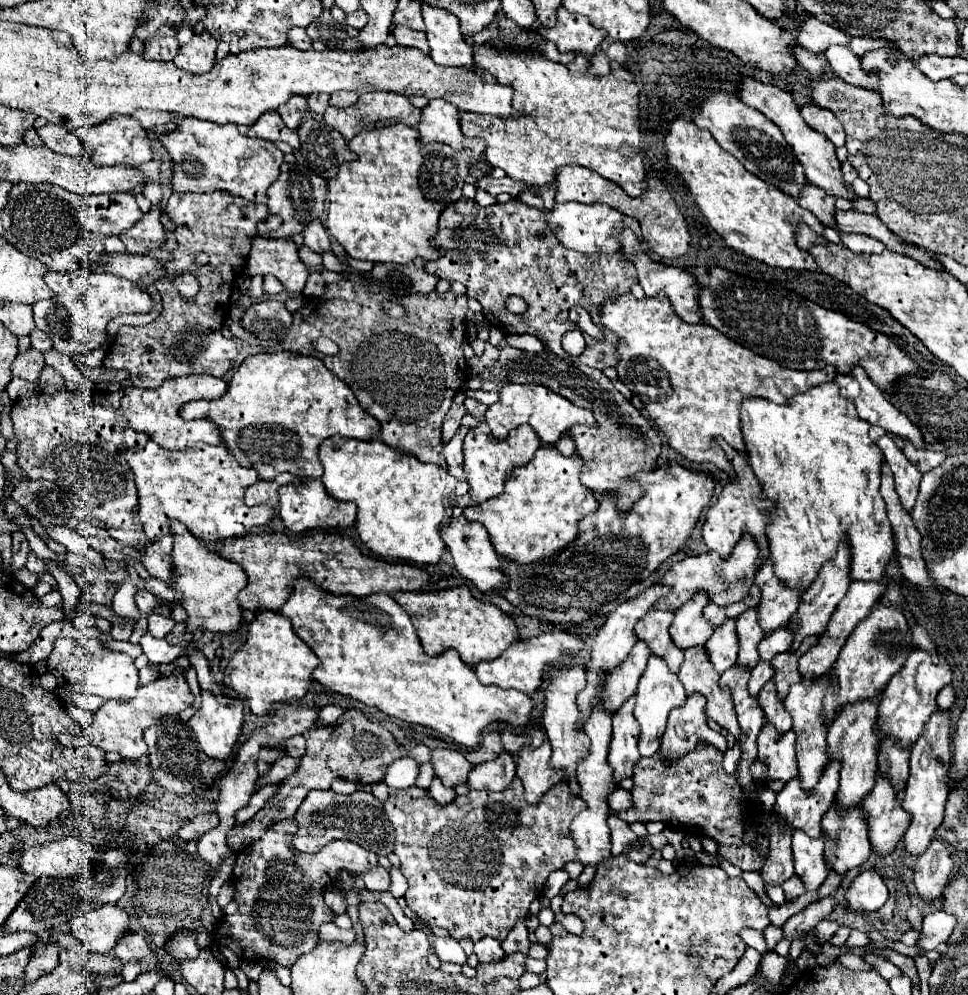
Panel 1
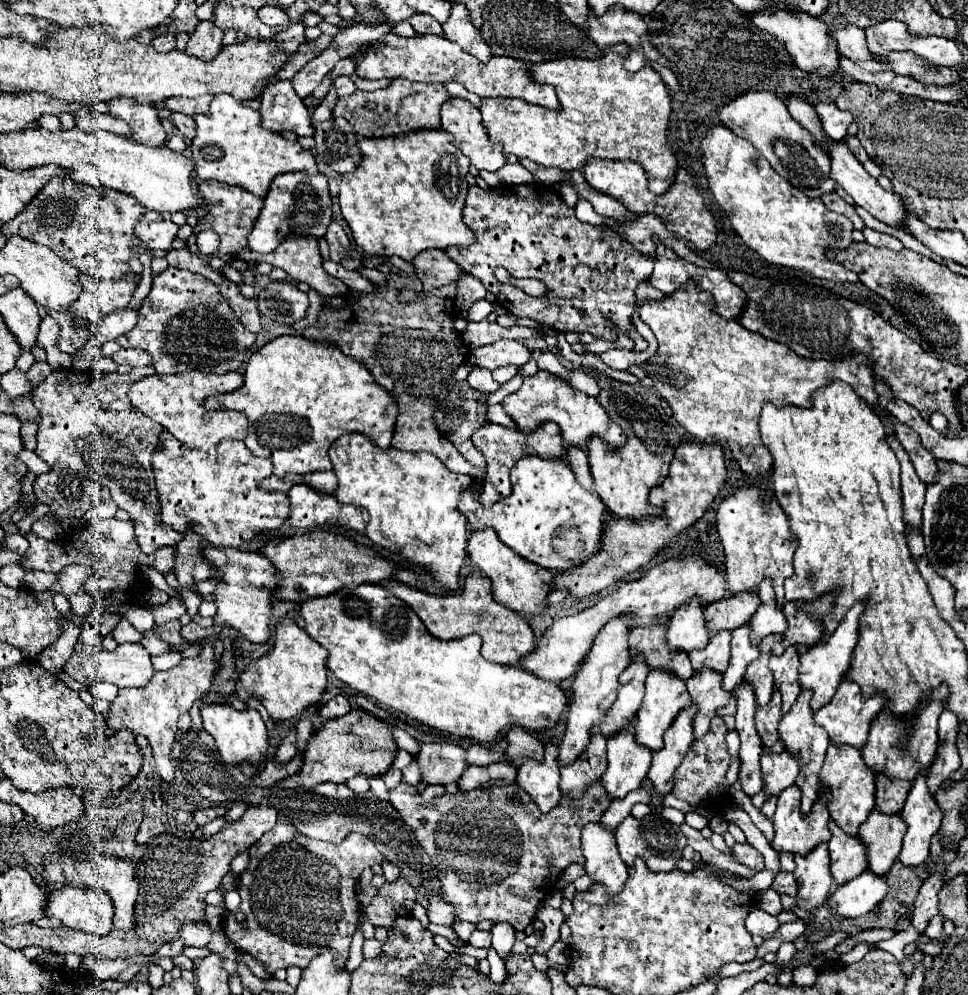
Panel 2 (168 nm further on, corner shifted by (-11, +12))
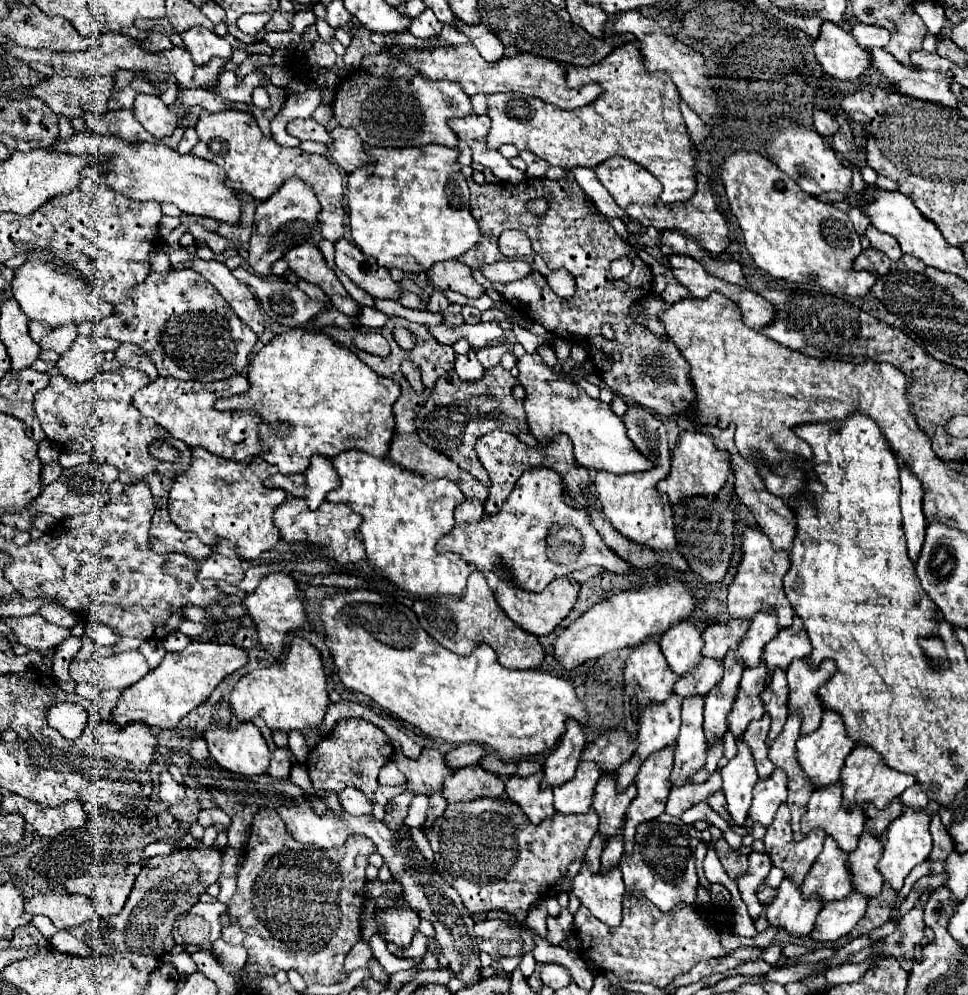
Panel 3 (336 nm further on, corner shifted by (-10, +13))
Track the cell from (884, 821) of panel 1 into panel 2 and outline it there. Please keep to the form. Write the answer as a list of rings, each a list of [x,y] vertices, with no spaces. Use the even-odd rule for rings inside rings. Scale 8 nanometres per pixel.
[[[875,809],[871,811],[869,819],[859,829],[859,839],[865,845],[865,855],[867,855],[867,861],[869,861],[869,871],[873,875],[883,877],[891,869],[891,865],[897,859],[897,851],[901,851],[901,837],[903,835],[905,835],[905,825],[903,825],[899,815],[883,815],[883,813],[877,813]]]

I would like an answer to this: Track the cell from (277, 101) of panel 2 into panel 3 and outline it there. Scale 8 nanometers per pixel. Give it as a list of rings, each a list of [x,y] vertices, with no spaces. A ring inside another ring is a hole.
[[[312,118],[308,120],[290,120],[288,126],[286,126],[286,132],[290,136],[296,136],[300,140],[316,140],[316,142],[330,142],[330,136],[328,136],[328,130],[320,124],[316,124]]]

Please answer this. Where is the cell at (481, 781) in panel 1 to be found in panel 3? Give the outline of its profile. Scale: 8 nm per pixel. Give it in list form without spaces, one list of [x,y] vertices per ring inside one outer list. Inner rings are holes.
[[[466,766],[454,772],[454,776],[446,778],[444,782],[444,798],[448,802],[462,802],[474,800],[480,796],[498,798],[504,794],[504,780],[488,770],[476,766]]]

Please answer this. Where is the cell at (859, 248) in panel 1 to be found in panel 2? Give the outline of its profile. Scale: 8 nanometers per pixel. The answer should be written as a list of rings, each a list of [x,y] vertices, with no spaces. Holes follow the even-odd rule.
[[[869,227],[863,229],[863,235],[865,235],[865,241],[873,247],[889,247],[893,251],[901,251],[903,249],[903,243],[893,237],[893,235],[887,235],[887,233],[879,233],[879,231],[873,231]]]

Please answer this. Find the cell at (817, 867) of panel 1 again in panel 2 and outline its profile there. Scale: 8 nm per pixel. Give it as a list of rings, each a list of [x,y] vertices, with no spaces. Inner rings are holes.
[[[827,843],[819,845],[809,857],[795,857],[797,879],[797,907],[813,913],[819,909],[833,889],[833,877],[829,877],[829,853]]]

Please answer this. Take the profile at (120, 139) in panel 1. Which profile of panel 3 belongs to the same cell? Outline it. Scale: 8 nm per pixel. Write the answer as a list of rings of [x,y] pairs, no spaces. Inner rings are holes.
[[[138,94],[134,100],[134,108],[132,108],[136,120],[140,120],[140,124],[156,138],[162,140],[166,136],[172,136],[174,128],[178,126],[176,120],[180,116],[184,116],[186,112],[176,110],[176,108],[168,108],[160,96],[152,96],[152,94]]]

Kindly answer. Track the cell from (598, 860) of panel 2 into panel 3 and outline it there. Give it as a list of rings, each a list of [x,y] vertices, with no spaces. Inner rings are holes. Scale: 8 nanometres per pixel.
[[[584,864],[574,878],[572,892],[604,924],[618,926],[622,922],[622,896],[626,894],[626,886],[618,866],[590,872],[588,864]]]

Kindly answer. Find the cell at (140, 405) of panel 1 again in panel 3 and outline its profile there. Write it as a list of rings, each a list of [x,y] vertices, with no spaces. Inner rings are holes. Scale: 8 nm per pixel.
[[[242,374],[230,376],[226,380],[218,382],[184,382],[176,378],[158,378],[150,382],[148,386],[140,388],[132,402],[134,406],[146,416],[152,418],[158,426],[170,432],[172,438],[178,438],[186,442],[188,446],[200,446],[216,456],[228,458],[228,460],[240,460],[248,462],[250,458],[258,456],[262,450],[260,438],[258,438],[258,422],[260,416],[256,412],[218,412],[214,410],[214,402],[222,396],[242,394],[248,390],[248,380]]]

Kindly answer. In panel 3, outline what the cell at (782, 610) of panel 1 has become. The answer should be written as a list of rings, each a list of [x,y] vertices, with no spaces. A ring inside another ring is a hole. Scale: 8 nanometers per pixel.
[[[758,612],[752,618],[752,624],[748,632],[744,634],[744,640],[740,642],[740,648],[736,648],[736,658],[744,662],[744,666],[756,666],[762,658],[762,648],[780,632],[776,624],[776,616],[772,612]]]

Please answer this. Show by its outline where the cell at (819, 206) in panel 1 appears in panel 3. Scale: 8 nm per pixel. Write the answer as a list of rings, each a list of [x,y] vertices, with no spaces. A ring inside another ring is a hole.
[[[838,202],[836,206],[838,206],[840,210],[844,210],[844,212],[849,212],[852,224],[854,224],[854,230],[856,230],[858,234],[864,234],[864,232],[866,232],[866,228],[868,228],[868,224],[870,224],[870,220],[868,220],[866,214],[856,207],[852,208],[852,206],[848,206],[846,202]]]

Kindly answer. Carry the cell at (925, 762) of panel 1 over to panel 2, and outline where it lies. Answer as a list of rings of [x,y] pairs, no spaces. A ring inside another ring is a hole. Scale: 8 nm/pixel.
[[[919,775],[913,781],[913,787],[901,811],[901,819],[907,825],[907,833],[903,837],[903,847],[897,855],[897,861],[905,867],[917,867],[929,857],[931,837],[939,831],[943,817],[935,799],[927,791],[925,779],[925,775]]]

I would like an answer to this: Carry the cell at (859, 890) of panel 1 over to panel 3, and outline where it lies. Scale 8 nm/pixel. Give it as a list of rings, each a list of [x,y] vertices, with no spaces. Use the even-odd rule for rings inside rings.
[[[852,890],[852,894],[848,894],[844,900],[832,900],[832,904],[824,904],[810,936],[822,942],[834,942],[846,936],[866,914],[868,900],[868,896],[860,896],[860,892]]]

